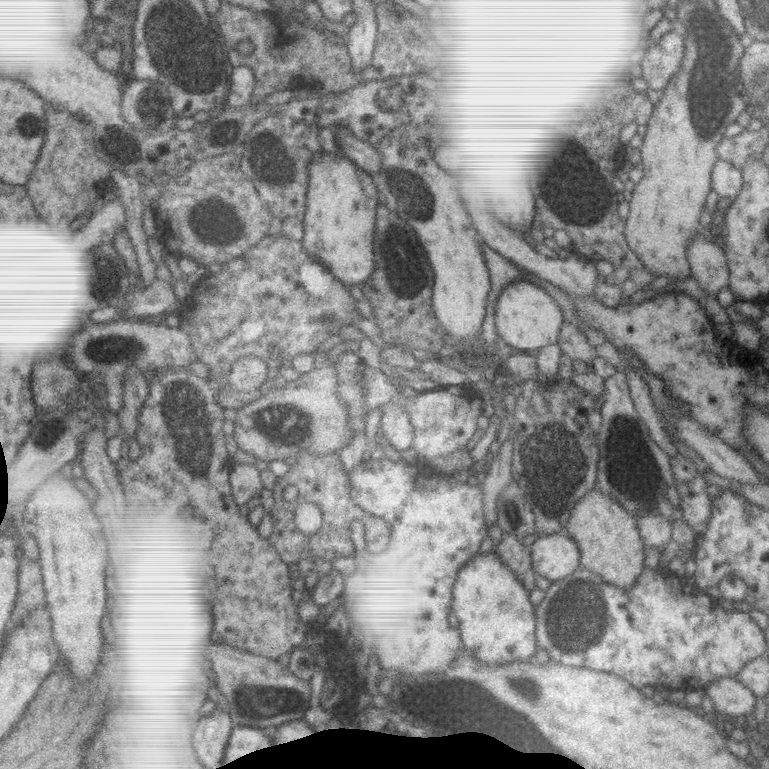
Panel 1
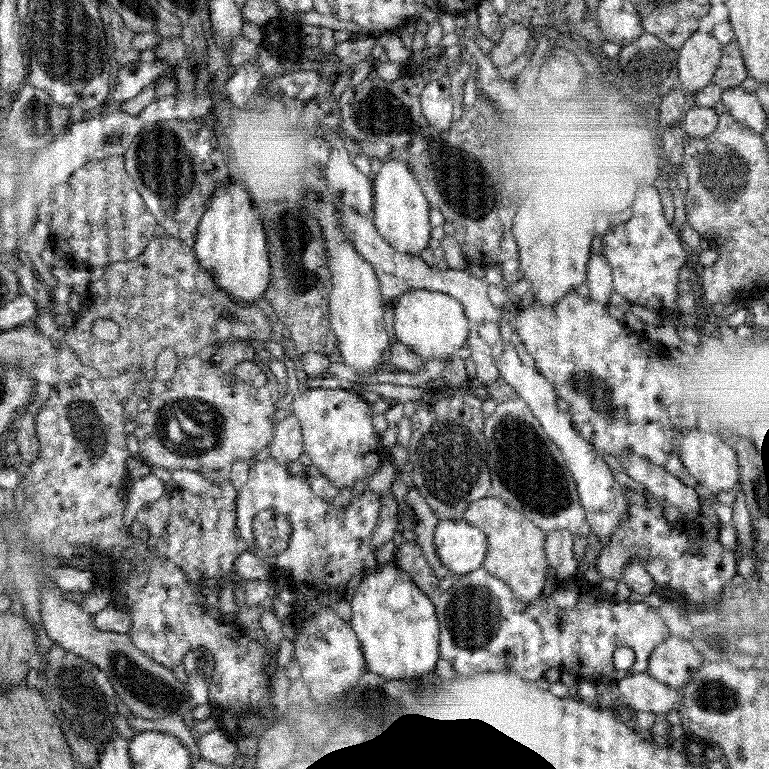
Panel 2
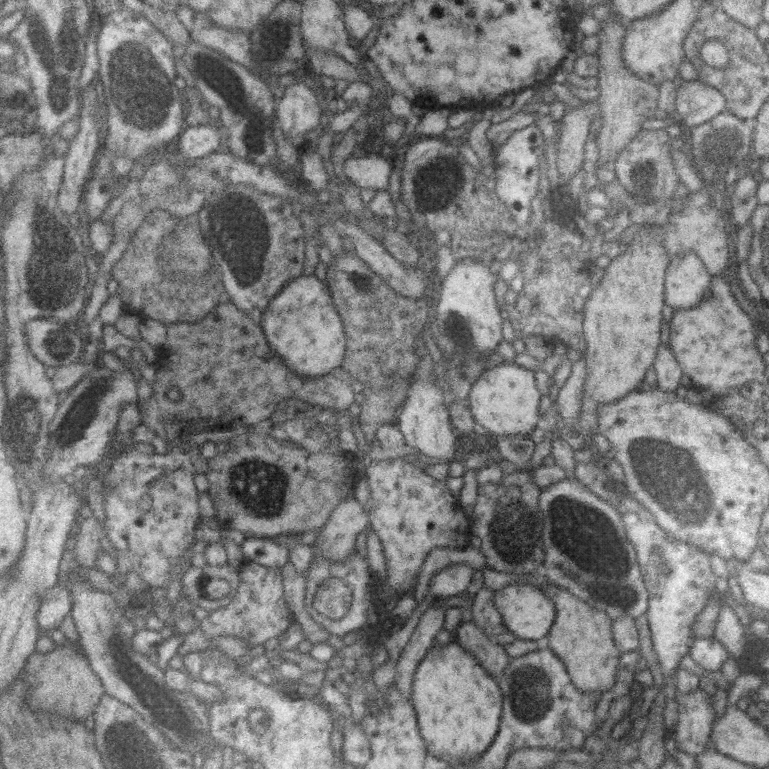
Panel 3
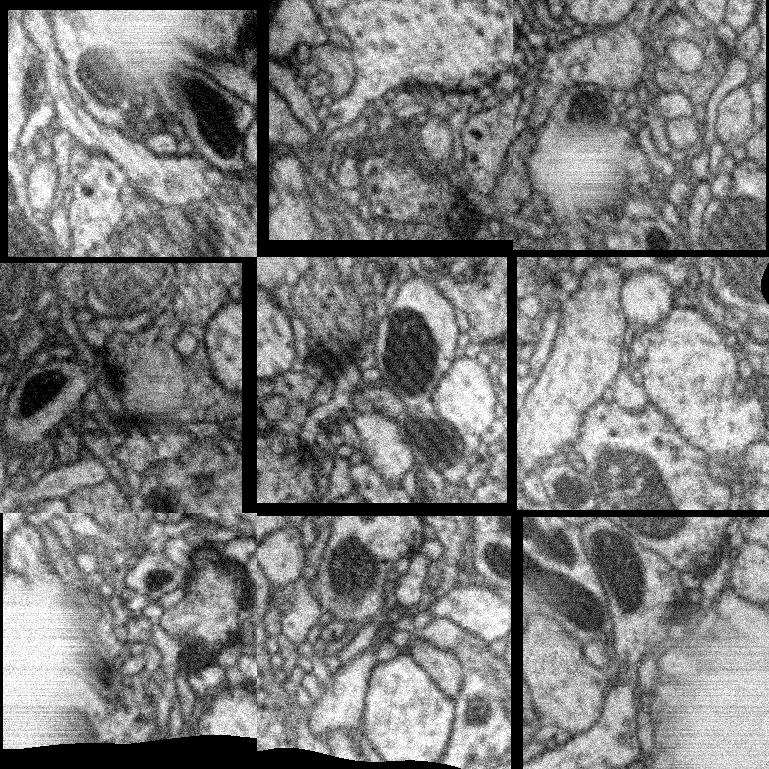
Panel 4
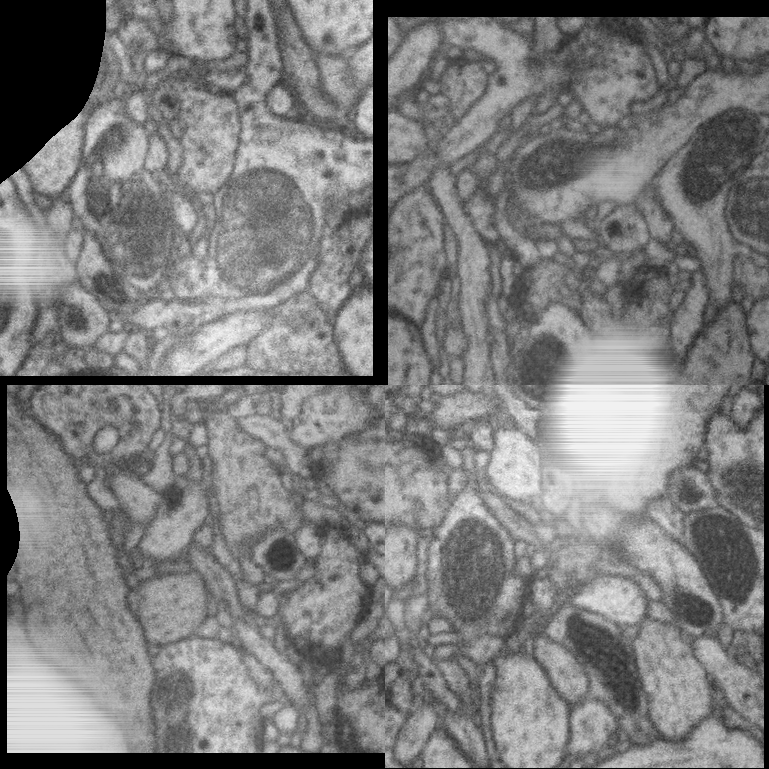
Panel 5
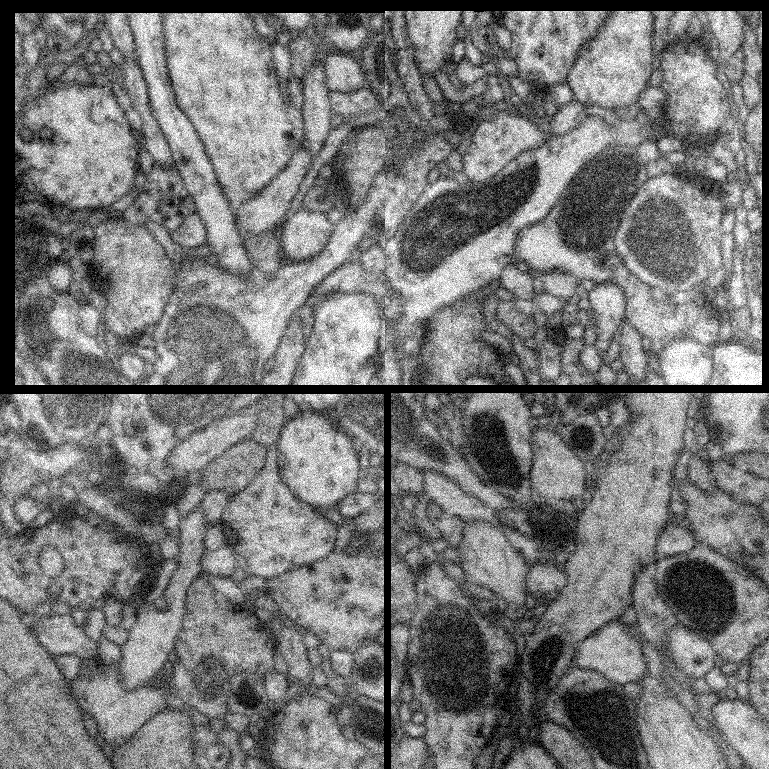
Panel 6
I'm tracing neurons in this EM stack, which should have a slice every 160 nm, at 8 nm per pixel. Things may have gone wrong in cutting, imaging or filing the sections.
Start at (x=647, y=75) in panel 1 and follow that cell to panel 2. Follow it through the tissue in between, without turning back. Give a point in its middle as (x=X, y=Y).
(x=560, y=76)

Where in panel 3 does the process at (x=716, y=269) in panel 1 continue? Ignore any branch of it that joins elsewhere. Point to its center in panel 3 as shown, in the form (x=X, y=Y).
(x=668, y=375)

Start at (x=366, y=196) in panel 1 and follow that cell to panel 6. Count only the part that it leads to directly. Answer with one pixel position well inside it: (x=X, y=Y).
(x=317, y=462)

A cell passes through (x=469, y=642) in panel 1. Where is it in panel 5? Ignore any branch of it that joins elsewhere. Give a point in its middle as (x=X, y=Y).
(x=528, y=719)

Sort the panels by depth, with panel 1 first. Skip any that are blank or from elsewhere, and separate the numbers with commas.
1, 2, 3, 4, 5, 6

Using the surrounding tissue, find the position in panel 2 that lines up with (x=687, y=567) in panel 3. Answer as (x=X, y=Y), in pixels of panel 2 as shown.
(x=625, y=493)

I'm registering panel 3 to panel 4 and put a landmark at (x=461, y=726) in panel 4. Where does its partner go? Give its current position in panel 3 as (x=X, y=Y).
(x=513, y=723)

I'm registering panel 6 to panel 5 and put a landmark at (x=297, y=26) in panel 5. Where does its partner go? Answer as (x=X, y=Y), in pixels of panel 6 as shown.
(x=208, y=154)

